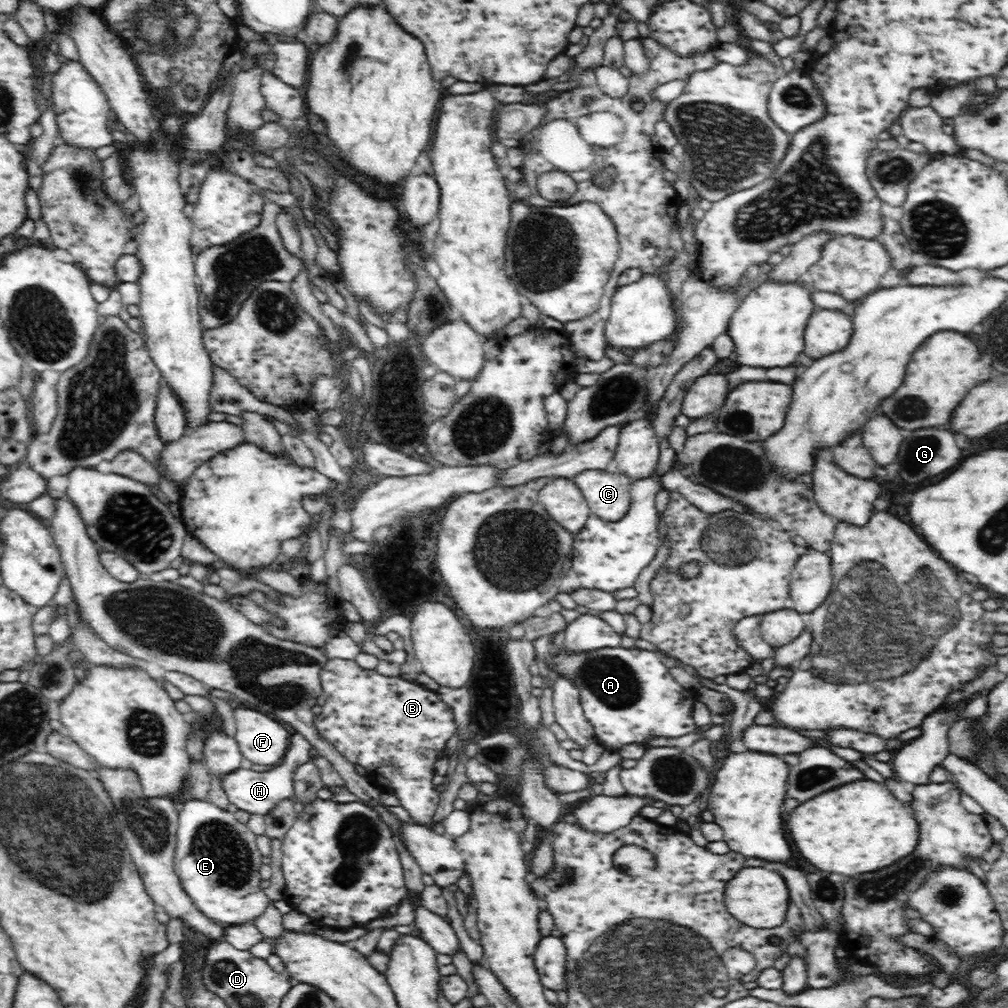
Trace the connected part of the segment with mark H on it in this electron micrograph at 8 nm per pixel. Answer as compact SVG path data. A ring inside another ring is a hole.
M294 733L289 740L288 748L279 764L269 770L254 771L239 768L231 773L226 773L222 779L222 788L232 804L236 804L242 811L251 814L268 814L279 802L294 799L294 773L300 764L310 759L312 745L303 734Z

